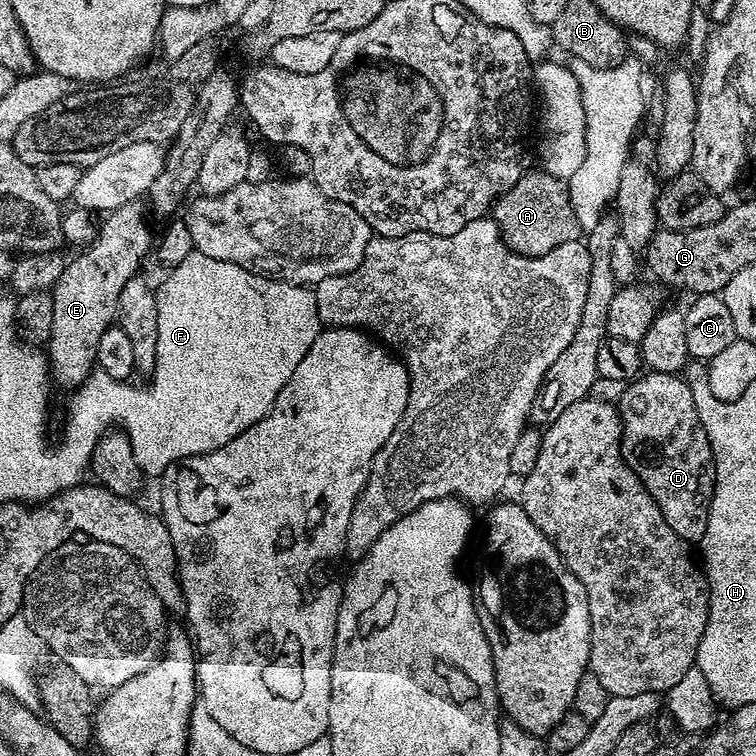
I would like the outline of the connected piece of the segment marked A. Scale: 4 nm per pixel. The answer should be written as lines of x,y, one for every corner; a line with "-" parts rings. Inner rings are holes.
543,170
535,171
525,171
524,176
518,178
510,190
503,192
490,209
491,219
499,226
504,241
523,256
550,254
550,250
582,236
574,206
570,206
567,183

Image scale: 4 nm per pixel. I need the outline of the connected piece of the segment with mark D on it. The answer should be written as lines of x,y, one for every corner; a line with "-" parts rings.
649,371
647,374
637,376
625,388
628,389
621,394
620,400
618,399
618,411
620,413
620,424
624,428
624,436
620,440
620,453
624,455
626,466
630,466
630,470
634,470
634,474
638,474
638,478
642,482
642,486
646,486
650,498
654,498
654,502
658,502
658,510
662,510
662,518
666,518
666,522
670,522
670,530
674,530
674,534
678,534
678,538
689,542
699,542
706,534
706,518
710,514
710,502
716,485
716,467
712,457
712,447
708,441
706,430
698,418
698,406
694,406
694,394
690,394
687,379
680,374

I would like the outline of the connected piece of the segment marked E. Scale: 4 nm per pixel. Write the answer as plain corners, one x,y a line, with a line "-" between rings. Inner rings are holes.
140,200
126,202
103,217
94,242
83,249
81,256
69,259
62,270
62,278
52,289
54,320
46,341
46,355
50,376
67,390
75,390
92,375
97,367
98,342
106,329
113,327
118,310
118,294
122,286
141,271
140,263
154,244
148,229
149,217

